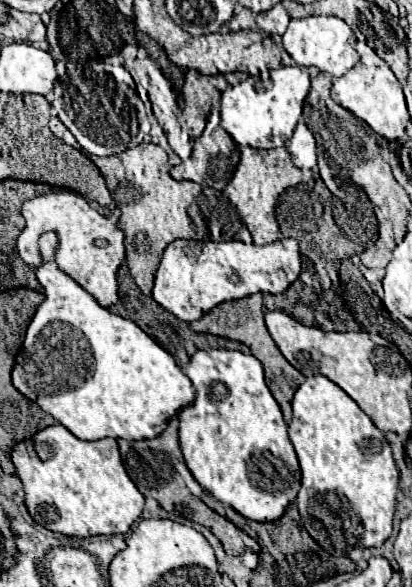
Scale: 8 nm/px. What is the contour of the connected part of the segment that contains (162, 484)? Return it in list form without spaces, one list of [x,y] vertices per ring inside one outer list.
[[[176,416],[168,422],[168,428],[166,428],[158,438],[136,442],[128,442],[128,440],[122,440],[122,438],[118,440],[118,446],[120,446],[120,454],[122,454],[122,460],[124,460],[126,472],[128,472],[128,476],[132,478],[132,482],[136,484],[136,488],[138,488],[146,498],[158,500],[158,504],[170,514],[170,518],[174,518],[174,520],[192,520],[192,522],[198,522],[198,524],[210,528],[212,534],[222,542],[226,554],[238,556],[238,554],[242,554],[248,546],[254,548],[254,546],[256,546],[254,542],[252,542],[252,544],[246,544],[246,542],[244,542],[246,536],[244,536],[244,532],[242,532],[240,528],[236,528],[230,520],[226,520],[224,516],[220,516],[220,514],[216,514],[214,510],[210,510],[200,498],[196,498],[196,496],[186,488],[184,480],[177,472],[174,472],[174,466],[172,466],[168,460],[164,460],[164,462],[158,460],[158,462],[156,462],[156,458],[152,456],[152,451],[156,451],[154,454],[156,454],[158,458],[166,458],[164,454],[158,454],[158,451],[166,452],[166,454],[176,456],[176,458],[182,458],[180,448],[176,446],[176,440],[178,440],[178,418],[176,418]]]

